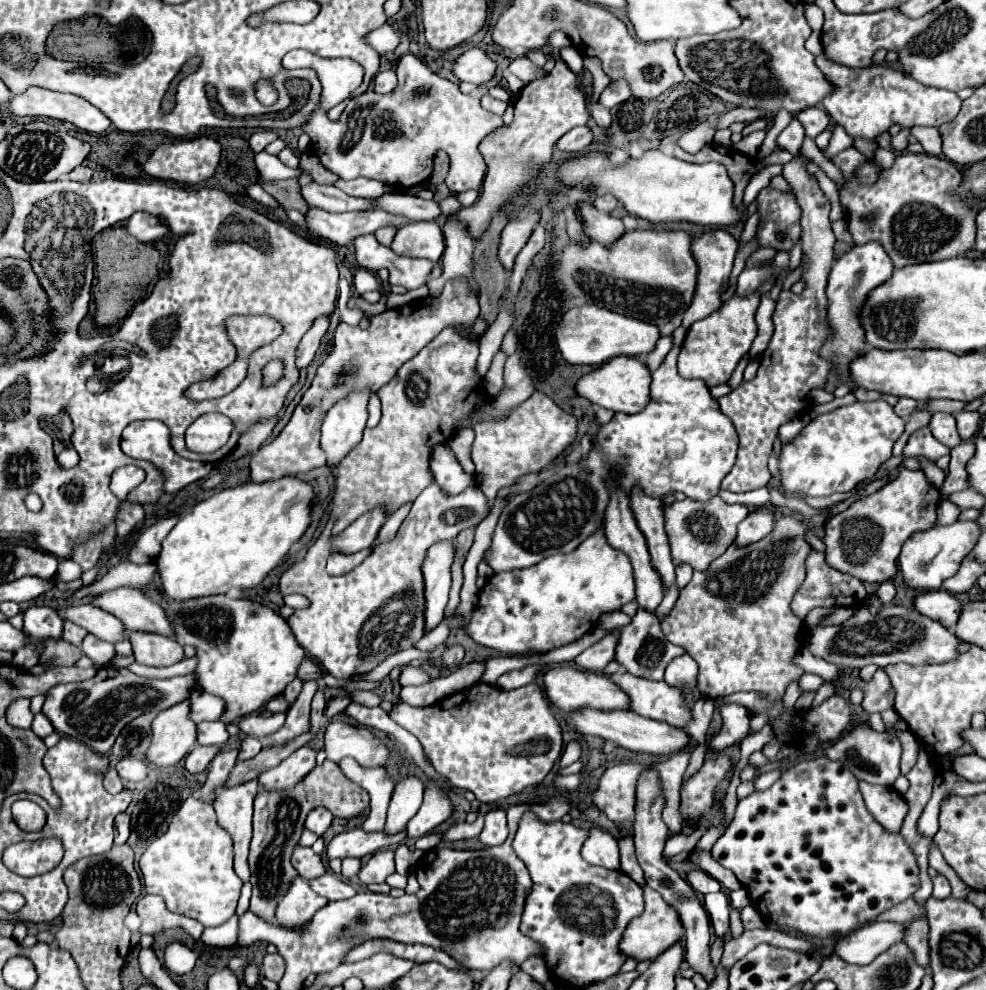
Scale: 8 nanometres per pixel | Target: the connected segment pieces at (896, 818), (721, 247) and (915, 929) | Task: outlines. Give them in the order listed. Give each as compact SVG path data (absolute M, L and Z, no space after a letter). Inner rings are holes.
M859 782L859 790L865 798L867 810L875 816L875 820L883 828L891 832L899 832L901 822L907 814L907 802L903 800L903 796L899 796L893 788L875 786L867 782Z
M713 228L707 232L701 232L697 236L691 236L691 252L693 258L699 266L699 276L697 276L697 290L693 296L691 306L685 310L683 314L683 328L689 328L693 322L709 316L711 312L715 312L721 306L721 294L727 290L729 284L729 274L733 268L733 258L737 252L737 240L725 230L725 228Z
M917 918L917 920L911 920L909 926L907 926L907 936L905 936L905 944L913 948L915 952L915 960L927 970L929 970L929 926L927 926L927 920L925 918Z

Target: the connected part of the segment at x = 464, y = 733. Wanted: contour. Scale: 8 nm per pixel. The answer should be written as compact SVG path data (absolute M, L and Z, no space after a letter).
M477 682L471 688L465 688L427 708L413 708L399 702L389 716L421 740L433 768L443 778L457 788L471 790L479 802L497 802L525 790L527 786L541 784L561 756L561 728L549 712L549 700L535 682L509 692Z

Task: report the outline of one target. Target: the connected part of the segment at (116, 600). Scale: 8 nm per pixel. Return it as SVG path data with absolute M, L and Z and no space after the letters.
M115 588L91 598L91 604L115 614L127 626L127 632L143 630L163 636L173 636L171 624L167 622L159 604L151 602L141 590L135 588Z

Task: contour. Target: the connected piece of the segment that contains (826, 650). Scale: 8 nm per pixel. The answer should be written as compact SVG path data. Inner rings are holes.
M881 606L877 612L859 608L859 612L839 626L817 626L807 638L807 648L815 656L841 668L863 668L867 664L943 664L959 656L963 642L943 624L903 606Z

